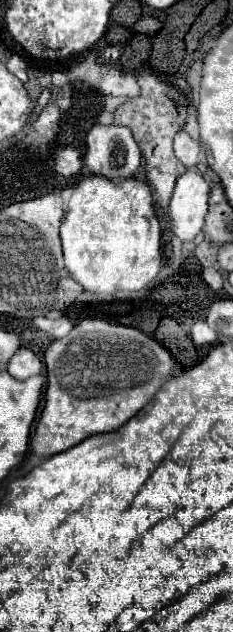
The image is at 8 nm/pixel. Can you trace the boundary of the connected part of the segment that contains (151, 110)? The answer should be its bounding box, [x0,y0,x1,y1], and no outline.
[112,71,188,207]

